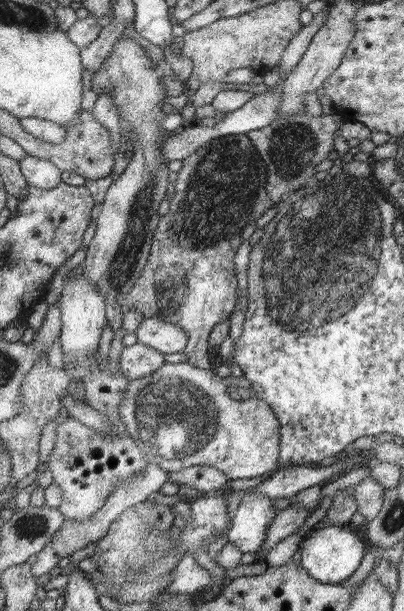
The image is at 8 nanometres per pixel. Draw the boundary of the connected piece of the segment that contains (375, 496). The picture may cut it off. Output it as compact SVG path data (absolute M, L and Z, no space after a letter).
M370 477L352 485L352 494L357 502L357 510L364 516L366 522L374 520L381 511L384 491L384 486Z

